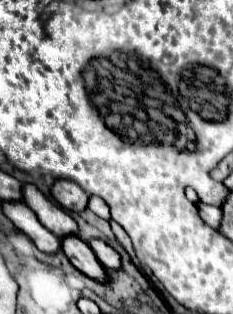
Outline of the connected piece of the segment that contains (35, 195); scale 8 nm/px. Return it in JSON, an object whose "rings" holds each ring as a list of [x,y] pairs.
{"rings":[[[25,184],[23,188],[25,196],[27,196],[27,206],[37,214],[39,222],[43,222],[47,226],[47,230],[51,230],[57,238],[65,238],[65,236],[79,236],[79,226],[77,222],[57,204],[53,204],[51,200],[47,200],[35,186]]]}

